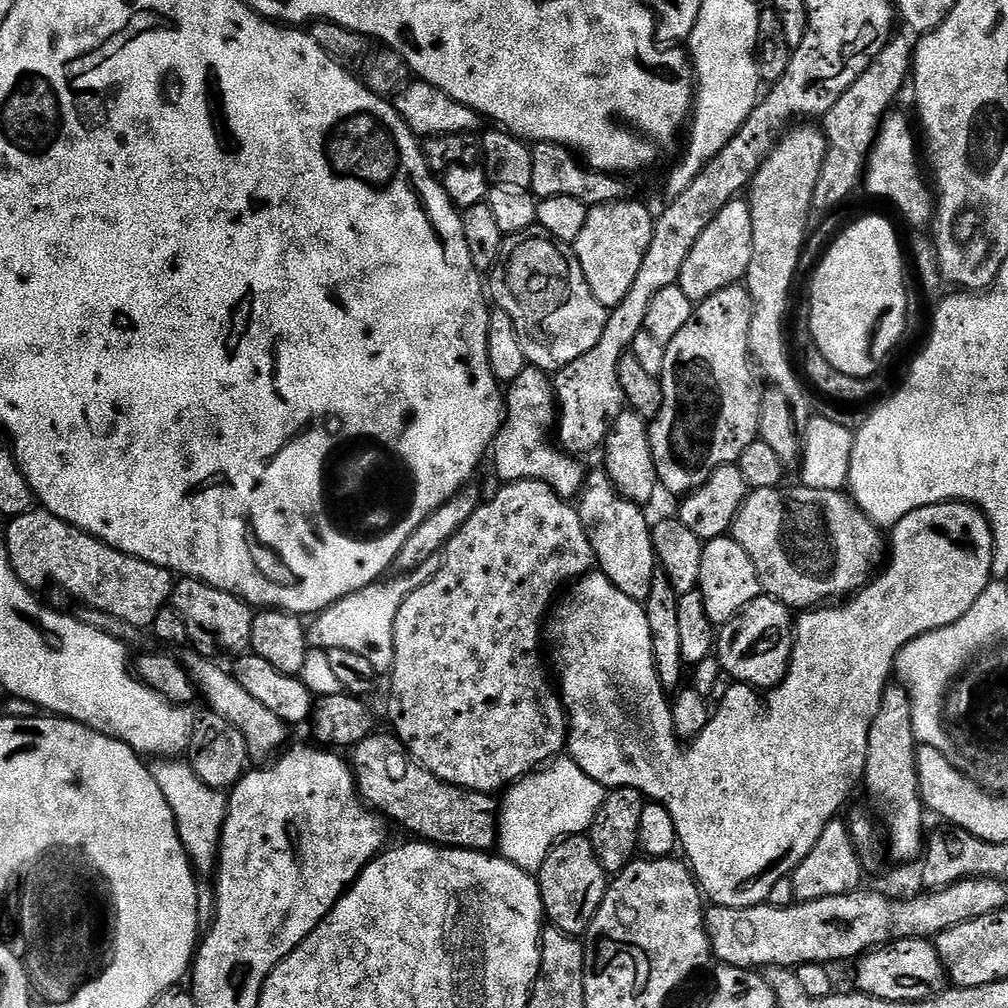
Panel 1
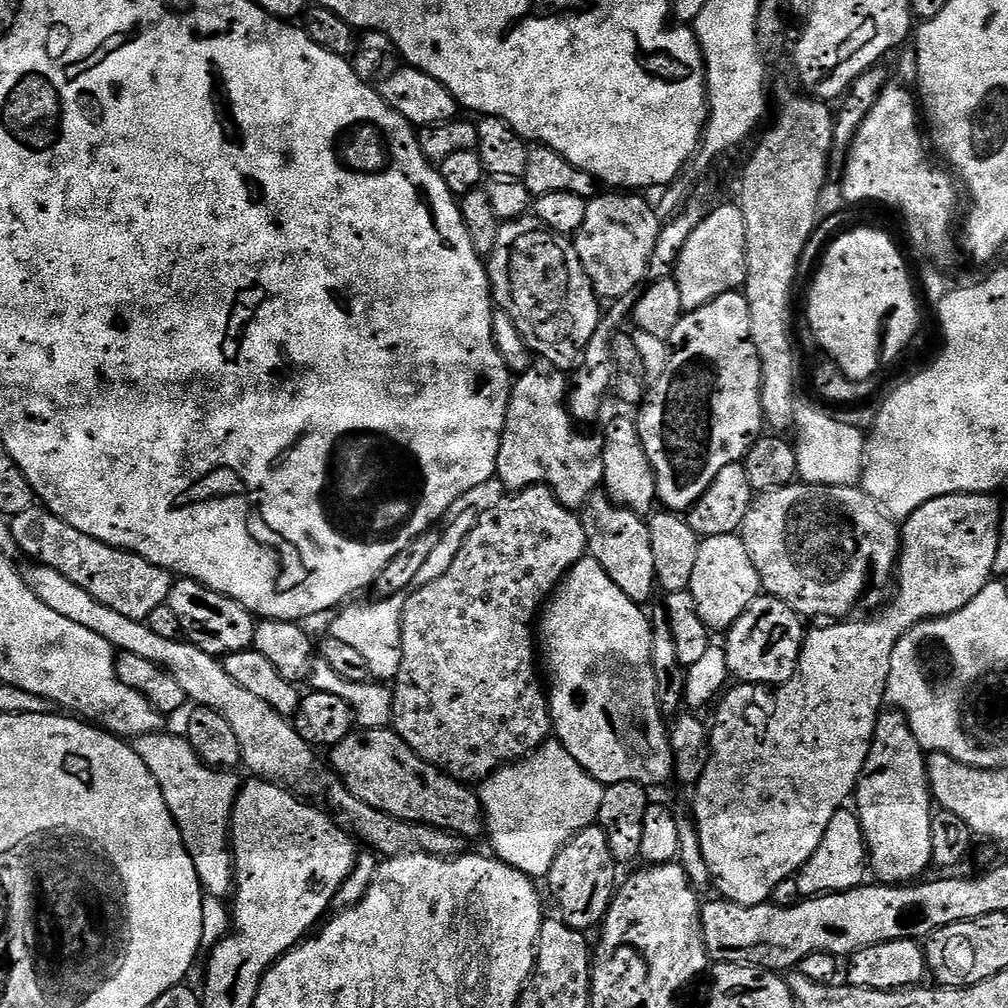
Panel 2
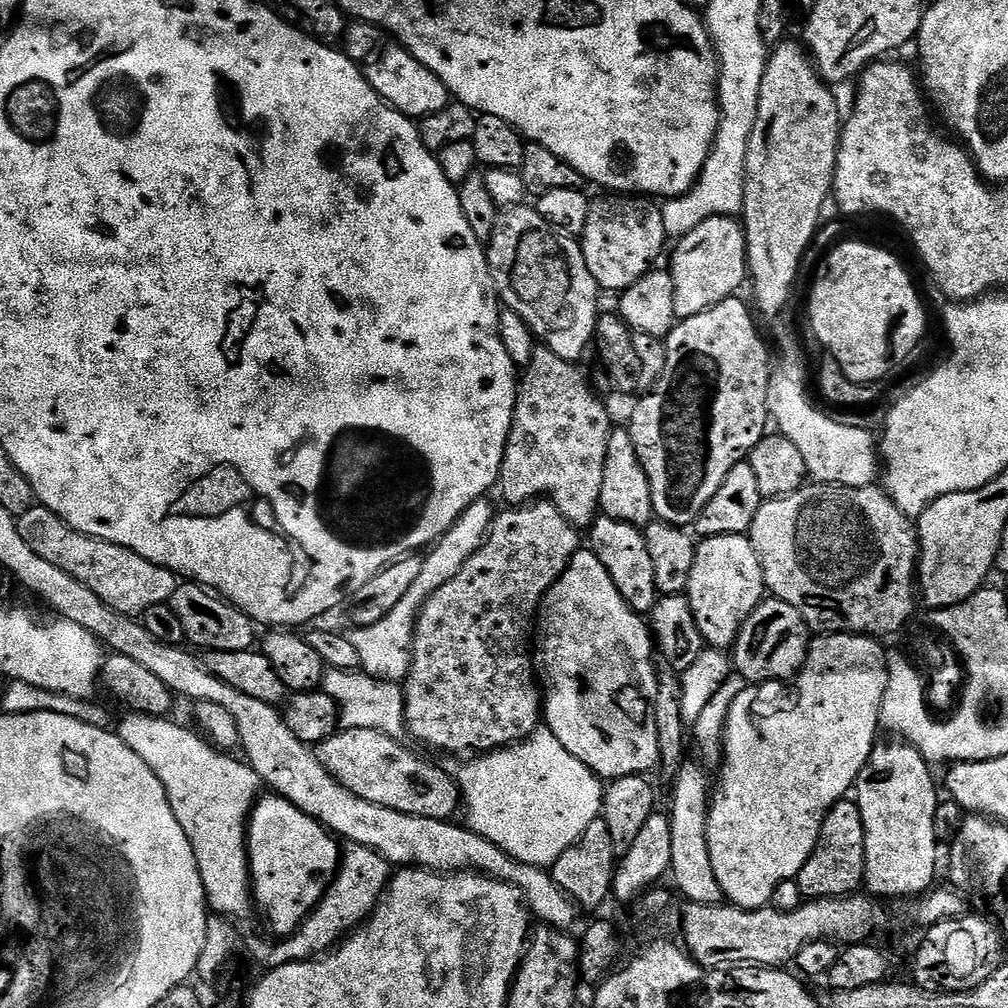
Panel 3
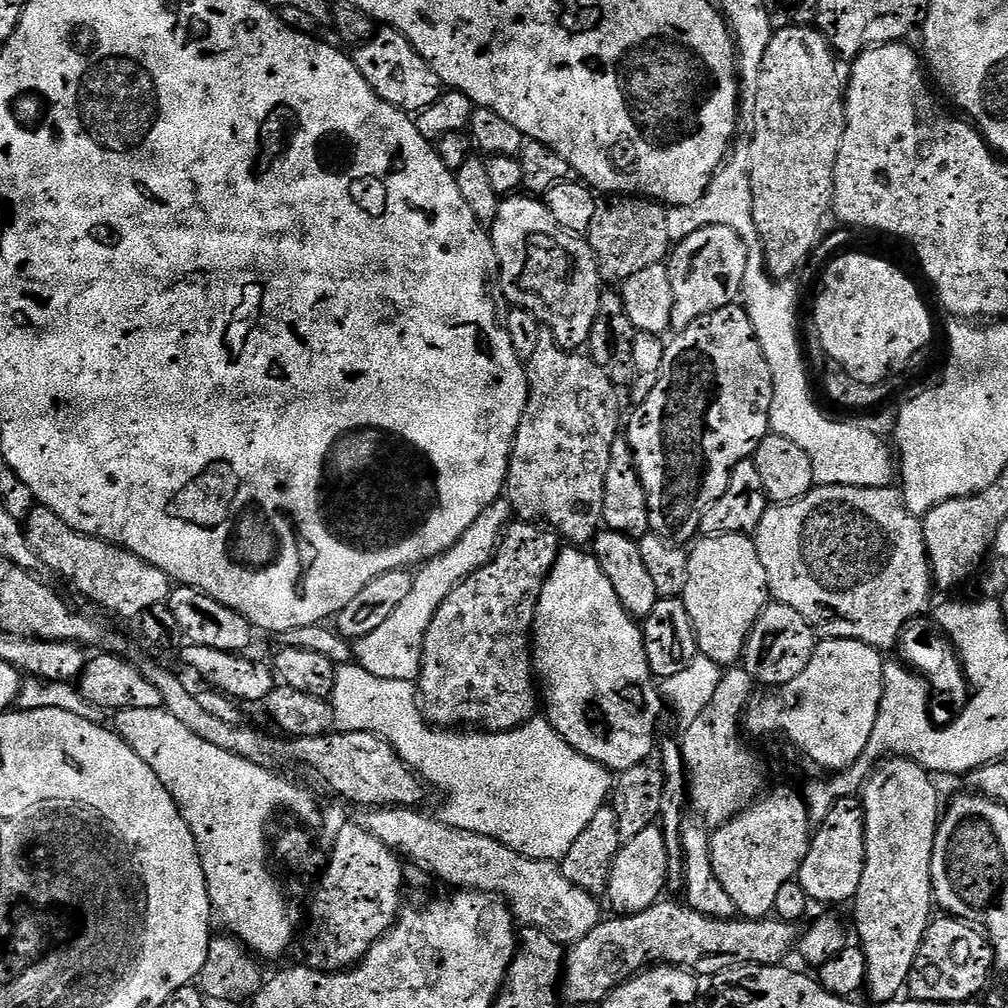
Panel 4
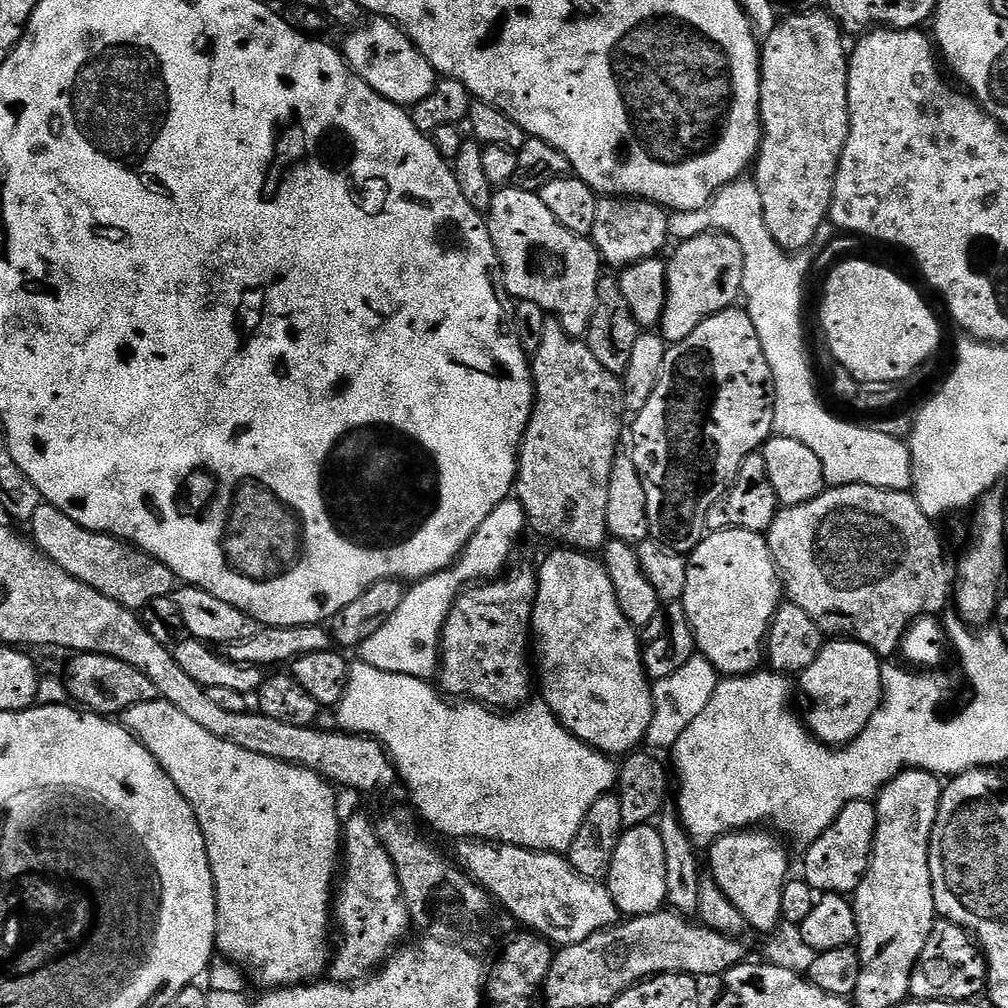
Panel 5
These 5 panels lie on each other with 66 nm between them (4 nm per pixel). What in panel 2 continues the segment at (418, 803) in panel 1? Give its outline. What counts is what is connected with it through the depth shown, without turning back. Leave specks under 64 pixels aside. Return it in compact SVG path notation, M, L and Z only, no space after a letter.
M395 727L353 730L346 738L342 738L342 742L338 742L330 750L330 756L332 756L331 771L343 780L344 787L349 788L362 802L374 806L380 812L390 814L399 820L409 820L415 824L429 824L465 838L485 835L486 817L484 808L480 805L479 795L473 789L471 792L468 789L471 787L467 783L457 780L455 776L450 776L447 772L423 760L400 737Z

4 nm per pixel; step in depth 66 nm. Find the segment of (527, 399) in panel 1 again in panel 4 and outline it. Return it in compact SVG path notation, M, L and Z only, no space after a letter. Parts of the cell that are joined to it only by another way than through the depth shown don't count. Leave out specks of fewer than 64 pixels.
M551 334L541 335L538 350L526 362L528 373L528 401L522 422L516 431L512 443L512 453L508 459L508 482L506 499L512 503L512 511L519 519L529 522L546 522L557 536L563 538L572 546L588 546L596 539L604 524L604 499L606 498L606 470L610 466L610 450L622 432L622 416L620 420L620 396L616 384L606 378L602 366L593 362L591 355L580 350L569 350L556 343L556 337Z

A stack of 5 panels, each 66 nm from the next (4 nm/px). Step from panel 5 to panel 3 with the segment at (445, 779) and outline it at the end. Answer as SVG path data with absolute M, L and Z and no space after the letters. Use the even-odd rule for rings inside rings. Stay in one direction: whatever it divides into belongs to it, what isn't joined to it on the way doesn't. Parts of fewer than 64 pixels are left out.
M340 668L325 671L322 690L340 706L340 722L346 728L373 728L387 736L403 737L406 732L405 689L390 680L378 680L363 670L343 672ZM547 726L537 728L518 744L509 744L507 748L498 748L495 752L486 752L469 760L472 761L454 772L466 812L468 808L467 827L494 842L518 862L551 869L565 850L574 846L586 826L601 819L605 785L595 772L578 762L578 758L574 758L558 738L554 738Z

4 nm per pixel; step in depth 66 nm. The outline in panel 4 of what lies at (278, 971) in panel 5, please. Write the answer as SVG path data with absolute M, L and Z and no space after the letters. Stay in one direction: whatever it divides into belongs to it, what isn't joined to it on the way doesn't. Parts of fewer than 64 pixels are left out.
M165 707L156 709L124 709L115 713L115 722L112 722L117 735L120 735L123 740L139 754L139 757L146 761L147 764L154 770L154 774L158 774L158 778L168 787L169 794L174 798L174 802L179 806L184 820L190 826L190 830L196 839L198 846L198 854L202 862L202 870L206 874L206 886L210 894L210 902L212 903L212 911L215 919L224 923L223 931L237 938L248 952L255 954L257 957L265 956L268 960L276 960L288 947L292 944L292 935L296 932L296 912L292 909L292 904L288 901L288 896L284 893L282 885L276 881L276 876L272 873L272 868L268 865L268 852L270 856L270 836L268 840L268 827L272 824L272 819L279 812L284 812L288 808L288 812L292 816L297 816L305 825L316 824L320 820L320 808L316 805L316 800L303 788L300 784L295 784L292 780L287 780L284 776L279 776L279 771L272 768L263 768L254 762L250 762L246 758L242 758L238 754L230 754L230 750L222 750L222 746L216 746L208 742L206 738L200 738L198 734L194 734L194 730L188 730L182 722L178 722L178 718L174 718L174 714L170 714Z

